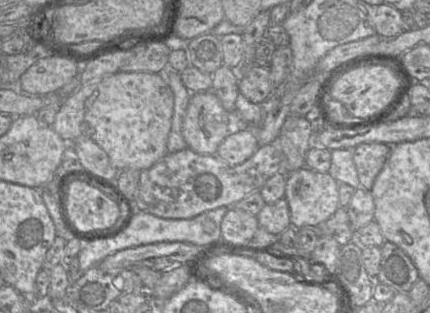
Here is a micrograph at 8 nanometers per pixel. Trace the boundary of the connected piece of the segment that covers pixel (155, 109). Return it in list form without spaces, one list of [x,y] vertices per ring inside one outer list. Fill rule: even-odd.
[[[121,72],[104,76],[98,81],[81,84],[57,108],[54,131],[67,143],[79,137],[88,137],[109,156],[111,164],[120,170],[152,167],[168,154],[167,141],[172,126],[174,95],[164,74],[148,72]]]

